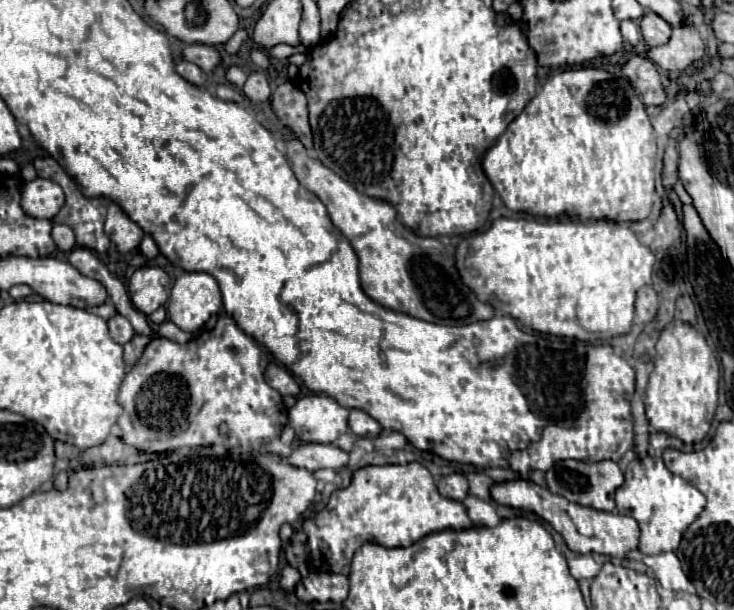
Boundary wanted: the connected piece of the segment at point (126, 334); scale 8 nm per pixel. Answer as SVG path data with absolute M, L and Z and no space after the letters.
M115 314L113 318L109 318L107 324L109 324L109 332L111 332L111 336L113 336L113 340L115 340L117 344L129 342L129 340L133 338L133 334L135 334L133 326L129 324L129 320L123 318L121 314Z

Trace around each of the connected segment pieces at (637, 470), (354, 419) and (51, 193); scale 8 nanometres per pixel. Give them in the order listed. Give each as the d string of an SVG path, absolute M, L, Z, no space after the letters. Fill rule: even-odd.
M635 458L625 468L625 482L615 492L617 512L631 516L639 524L639 550L645 556L677 550L683 532L703 512L707 498L681 476L671 474L661 458Z
M349 410L349 428L361 436L361 438L377 438L381 432L381 426L377 420L373 420L367 412L363 410Z
M35 178L35 180L23 184L21 208L31 218L47 218L47 220L51 220L59 212L63 202L65 202L63 190L53 180Z

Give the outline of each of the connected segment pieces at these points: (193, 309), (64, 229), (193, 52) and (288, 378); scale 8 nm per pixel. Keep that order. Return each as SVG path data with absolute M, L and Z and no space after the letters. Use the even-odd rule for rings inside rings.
M183 272L167 302L171 322L185 332L197 332L223 306L217 280L207 272Z
M53 224L51 236L53 236L53 240L55 240L55 244L57 244L59 250L69 252L69 250L75 248L75 234L73 234L73 230L71 230L69 226L65 226L65 224Z
M191 44L183 48L183 60L197 64L203 72L211 72L217 64L219 64L219 52L211 46L203 46L203 44Z
M271 362L271 364L267 366L267 370L265 370L265 380L267 380L267 384L269 384L271 388L275 388L281 396L287 396L287 394L297 396L297 394L299 394L299 386L297 386L295 378L293 378L285 368L281 368L281 366L273 364L273 362Z

